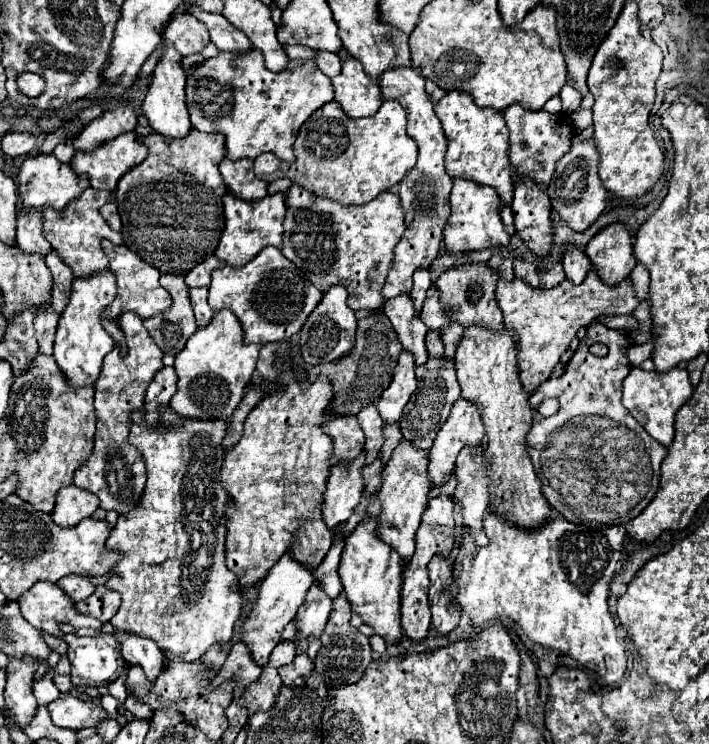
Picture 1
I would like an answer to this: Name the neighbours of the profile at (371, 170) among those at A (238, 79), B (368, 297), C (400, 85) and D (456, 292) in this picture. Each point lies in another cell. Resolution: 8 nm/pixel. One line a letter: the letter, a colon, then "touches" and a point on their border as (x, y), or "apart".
A: touches (295, 139)
B: touches (334, 199)
C: touches (407, 134)
D: apart

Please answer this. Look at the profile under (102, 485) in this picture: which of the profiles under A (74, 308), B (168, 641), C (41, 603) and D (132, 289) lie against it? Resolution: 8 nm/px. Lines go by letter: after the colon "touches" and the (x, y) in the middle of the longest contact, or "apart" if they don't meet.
A: touches (102, 364)
B: touches (141, 459)
C: apart
D: touches (121, 328)

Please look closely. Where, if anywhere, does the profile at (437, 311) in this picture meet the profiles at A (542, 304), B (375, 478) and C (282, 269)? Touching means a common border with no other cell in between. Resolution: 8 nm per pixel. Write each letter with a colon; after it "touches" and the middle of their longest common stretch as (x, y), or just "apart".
A: apart
B: apart
C: apart

